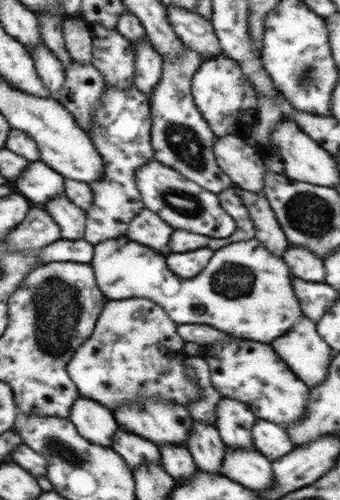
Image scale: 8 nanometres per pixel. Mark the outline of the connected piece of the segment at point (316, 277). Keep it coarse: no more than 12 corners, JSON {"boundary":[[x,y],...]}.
{"boundary":[[287,245],[282,260],[294,278],[323,282],[322,260]]}

